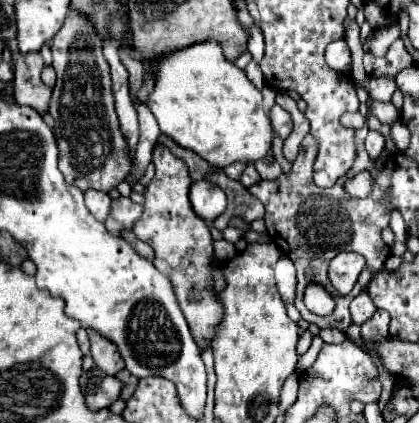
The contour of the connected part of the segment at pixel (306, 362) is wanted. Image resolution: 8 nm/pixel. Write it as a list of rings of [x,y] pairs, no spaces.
[[[315,336],[313,338],[313,344],[311,344],[311,348],[299,358],[299,362],[297,362],[297,372],[303,372],[303,370],[307,370],[307,368],[311,368],[313,366],[313,362],[315,362],[315,358],[317,358],[317,354],[319,354],[319,348],[323,346],[323,340],[321,340],[321,336]]]

